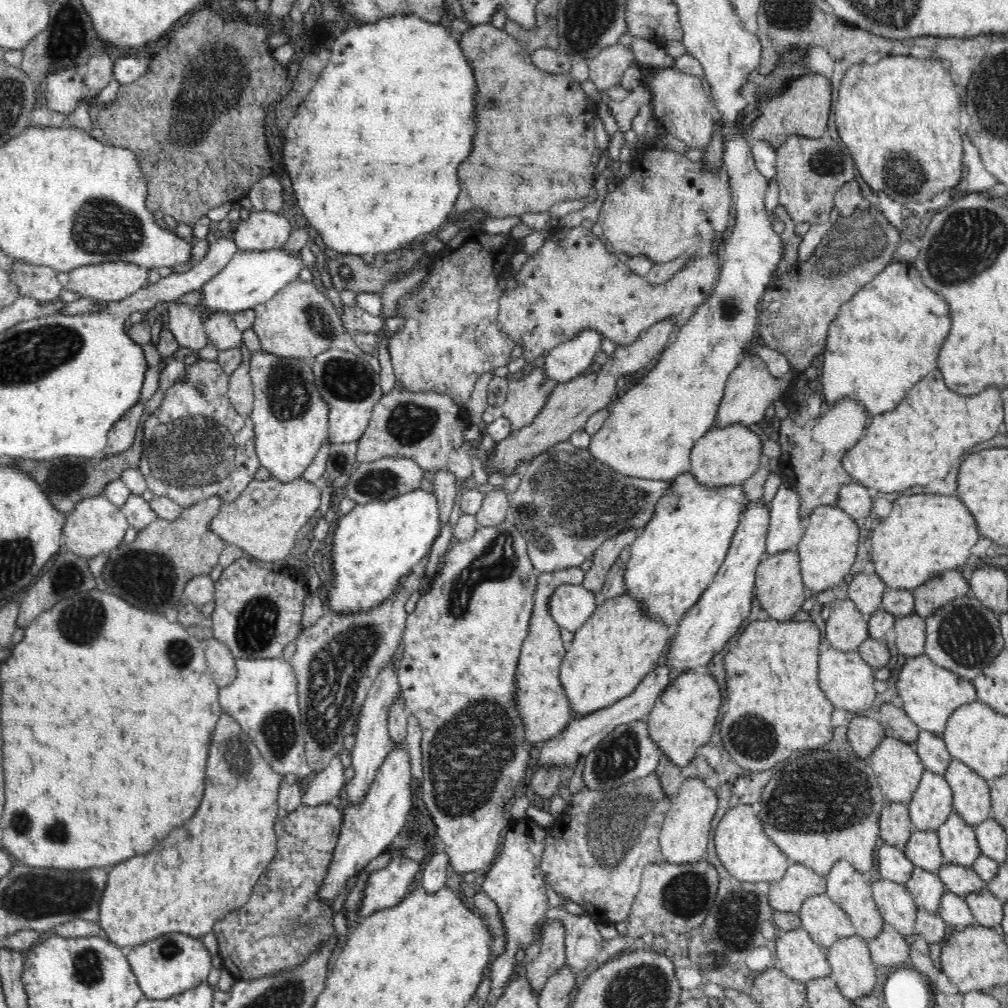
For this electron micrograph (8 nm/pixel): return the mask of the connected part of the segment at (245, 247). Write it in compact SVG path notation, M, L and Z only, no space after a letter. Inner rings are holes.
M251 210L247 219L239 220L238 226L229 234L238 251L280 249L288 240L292 227L284 215L276 212Z

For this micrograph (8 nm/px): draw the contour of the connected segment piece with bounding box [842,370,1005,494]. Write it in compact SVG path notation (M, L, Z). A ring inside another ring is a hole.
M938 370L922 380L896 408L870 416L866 434L843 454L843 470L866 489L898 493L914 486L926 486L936 478L946 478L952 464L968 448L1002 432L1004 407L994 386L974 396L958 396L944 386Z

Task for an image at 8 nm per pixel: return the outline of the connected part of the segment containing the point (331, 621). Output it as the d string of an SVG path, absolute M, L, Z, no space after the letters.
M395 594L392 598L387 599L385 602L379 604L374 609L368 612L354 612L354 614L336 614L335 612L325 612L312 626L306 626L301 630L301 633L295 638L294 644L296 645L296 651L293 657L289 660L290 666L294 671L297 680L297 693L298 693L298 704L301 711L301 729L305 736L305 759L307 760L308 766L311 770L321 771L328 766L328 763L336 754L340 754L344 750L344 738L348 735L354 734L358 722L358 713L360 712L361 706L363 705L364 699L366 698L368 689L372 686L374 679L377 677L379 670L392 661L392 656L396 654L398 646L401 644L401 638L404 634L405 622L407 619L407 613L405 611L405 605L409 596L406 594Z

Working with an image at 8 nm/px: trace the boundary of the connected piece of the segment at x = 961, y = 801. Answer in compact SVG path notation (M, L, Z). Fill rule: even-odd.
M958 759L950 761L943 777L952 789L953 810L966 824L975 827L991 818L989 781Z

